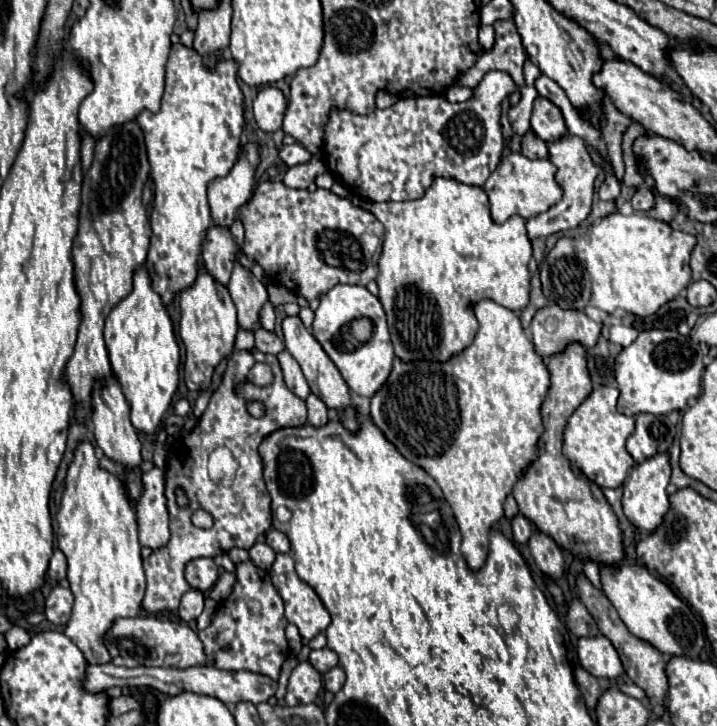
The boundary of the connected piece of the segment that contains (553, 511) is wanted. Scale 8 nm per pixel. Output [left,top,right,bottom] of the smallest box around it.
[513,344,623,562]

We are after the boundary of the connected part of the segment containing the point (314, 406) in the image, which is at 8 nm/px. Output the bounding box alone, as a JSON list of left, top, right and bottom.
[307,392,329,426]

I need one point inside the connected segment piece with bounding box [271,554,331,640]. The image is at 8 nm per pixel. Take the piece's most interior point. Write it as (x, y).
(303, 608)

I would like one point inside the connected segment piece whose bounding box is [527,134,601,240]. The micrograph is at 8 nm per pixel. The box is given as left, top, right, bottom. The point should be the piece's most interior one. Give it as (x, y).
(576, 172)

